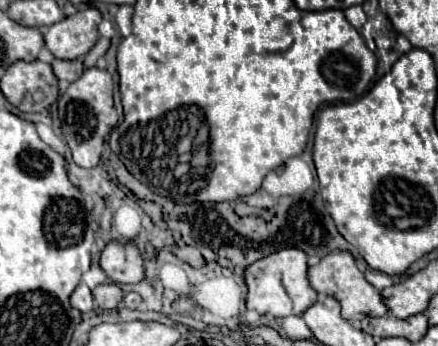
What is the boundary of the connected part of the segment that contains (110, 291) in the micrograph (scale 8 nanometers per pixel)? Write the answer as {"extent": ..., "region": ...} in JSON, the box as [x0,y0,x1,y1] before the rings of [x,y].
{"extent":[93,284,123,310],"region":[[[101,284],[93,290],[93,298],[103,310],[113,310],[123,300],[123,290],[117,284]]]}

